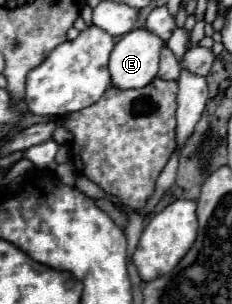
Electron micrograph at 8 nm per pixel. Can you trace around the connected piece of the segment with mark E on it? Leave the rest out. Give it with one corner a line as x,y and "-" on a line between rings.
147,28
127,32
111,52
113,86
123,90
147,86
157,76
163,46
165,42

